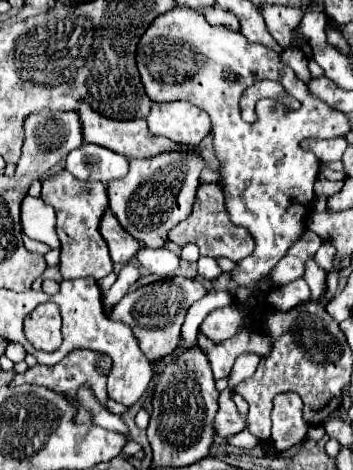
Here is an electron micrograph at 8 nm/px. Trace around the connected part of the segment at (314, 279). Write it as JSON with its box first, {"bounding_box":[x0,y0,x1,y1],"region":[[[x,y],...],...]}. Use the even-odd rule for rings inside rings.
{"bounding_box":[302,258,326,298],"region":[[[314,258],[306,260],[304,264],[304,274],[302,278],[306,280],[306,284],[310,286],[310,292],[312,292],[312,298],[320,298],[326,290],[326,270],[322,270]]]}

